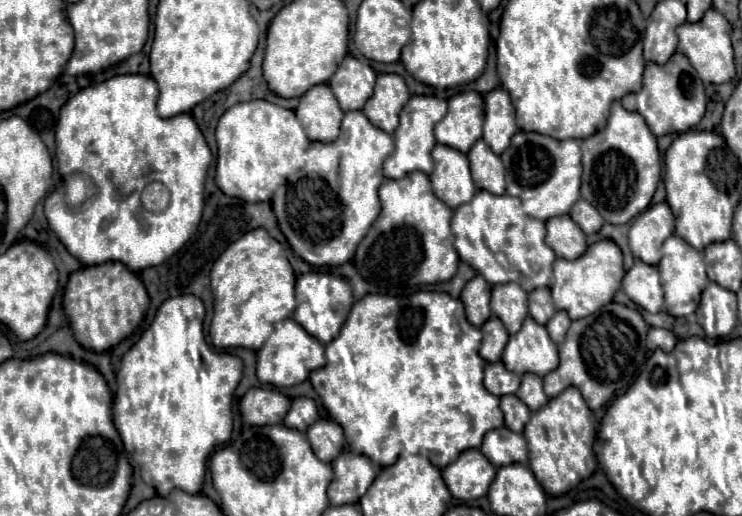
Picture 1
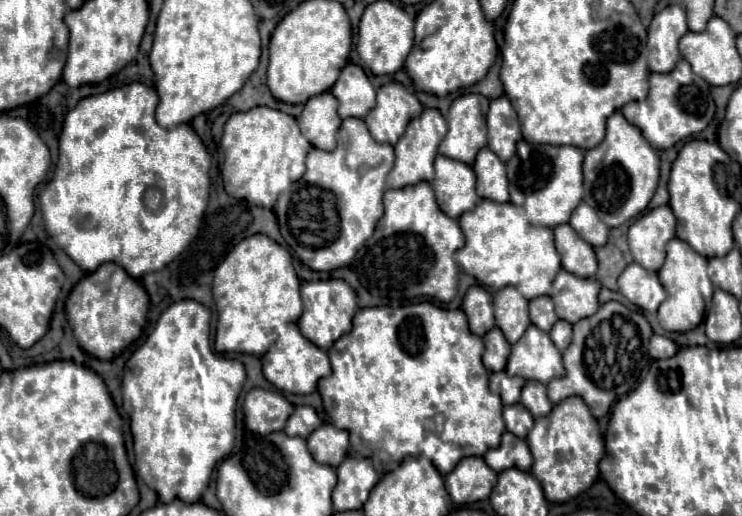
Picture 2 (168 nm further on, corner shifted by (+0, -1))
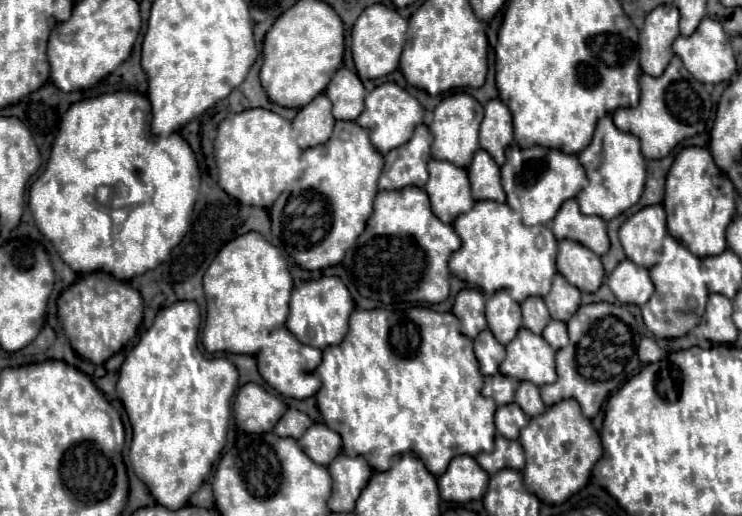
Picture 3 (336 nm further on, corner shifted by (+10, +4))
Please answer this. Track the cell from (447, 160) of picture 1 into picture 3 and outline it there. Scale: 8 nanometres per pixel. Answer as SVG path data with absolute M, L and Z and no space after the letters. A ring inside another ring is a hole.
M429 160L427 164L429 180L425 184L425 192L429 194L433 214L451 224L459 214L467 212L475 200L471 196L467 170L457 168L445 160Z

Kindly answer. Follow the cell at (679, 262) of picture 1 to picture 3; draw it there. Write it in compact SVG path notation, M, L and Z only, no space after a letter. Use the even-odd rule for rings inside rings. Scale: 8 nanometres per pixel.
M665 236L661 260L649 270L649 274L655 284L655 292L651 300L641 308L647 328L659 338L675 338L687 334L693 326L699 324L709 294L701 278L701 260L693 256L683 244L673 240L673 236Z

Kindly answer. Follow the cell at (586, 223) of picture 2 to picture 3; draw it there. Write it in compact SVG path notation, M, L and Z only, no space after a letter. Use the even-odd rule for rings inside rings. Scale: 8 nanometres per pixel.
M567 200L559 208L557 216L553 218L553 234L557 240L561 238L575 240L593 250L597 256L609 250L605 220L601 220L599 216L581 214L577 200Z

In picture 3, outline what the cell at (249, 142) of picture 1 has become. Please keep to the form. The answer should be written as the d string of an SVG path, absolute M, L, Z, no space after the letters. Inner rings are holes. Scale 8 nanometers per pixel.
M263 108L243 110L225 118L217 128L214 143L214 158L218 171L218 184L235 200L271 208L277 196L301 176L301 148L297 136L291 128L291 122L279 114Z

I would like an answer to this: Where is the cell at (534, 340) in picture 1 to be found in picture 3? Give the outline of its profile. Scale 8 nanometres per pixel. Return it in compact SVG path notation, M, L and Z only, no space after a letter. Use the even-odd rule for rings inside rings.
M521 328L521 332L517 332L517 336L507 344L507 356L499 372L517 380L529 380L537 386L551 384L557 380L555 350L545 344L543 336Z

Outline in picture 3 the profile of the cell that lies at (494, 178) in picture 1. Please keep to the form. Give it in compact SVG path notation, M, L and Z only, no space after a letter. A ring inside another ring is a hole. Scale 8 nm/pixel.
M485 150L475 152L473 162L467 168L467 174L475 200L505 202L505 192L501 188L501 178L499 178L499 166Z

